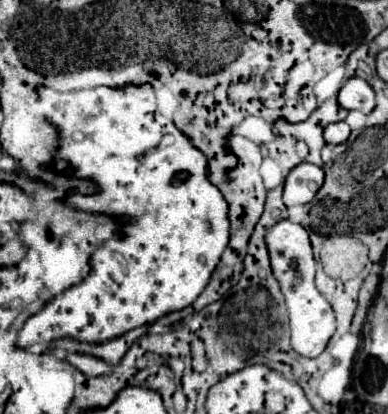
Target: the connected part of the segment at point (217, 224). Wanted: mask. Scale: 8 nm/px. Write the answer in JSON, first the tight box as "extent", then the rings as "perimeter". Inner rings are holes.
{"extent":[17,83,229,349],"perimeter":[[[149,83],[125,85],[121,89],[95,87],[87,93],[61,93],[39,87],[37,99],[27,105],[27,111],[35,121],[47,121],[57,129],[57,143],[61,143],[53,153],[53,171],[71,171],[73,177],[89,179],[97,185],[97,191],[91,195],[81,195],[71,189],[63,201],[77,211],[101,213],[125,221],[119,225],[119,235],[103,241],[101,247],[93,251],[89,259],[91,273],[79,285],[71,285],[25,321],[17,335],[17,347],[27,349],[63,337],[73,337],[83,343],[107,343],[135,327],[189,307],[207,287],[211,273],[229,243],[229,207],[223,193],[209,181],[207,157],[203,151],[199,151],[171,119],[159,113],[153,87]],[[183,171],[187,173],[187,179],[173,183],[173,177]]]}

